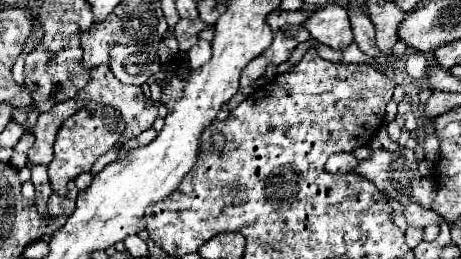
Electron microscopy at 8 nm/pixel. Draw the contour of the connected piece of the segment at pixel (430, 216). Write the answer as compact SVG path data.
M415 202L403 204L403 216L407 220L407 224L417 226L417 228L425 228L429 224L439 224L439 214L433 210L427 210Z

